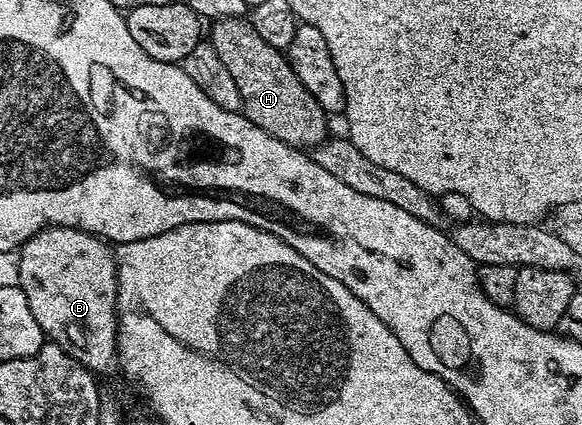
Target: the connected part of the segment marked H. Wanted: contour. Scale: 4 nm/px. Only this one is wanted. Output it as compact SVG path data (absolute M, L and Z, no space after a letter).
M224 16L216 19L209 28L209 43L217 50L225 70L237 82L237 90L243 95L242 115L253 122L265 134L285 142L290 148L311 150L328 139L328 113L301 86L301 78L293 74L291 62L280 49L269 46L261 34L246 19L237 16Z

